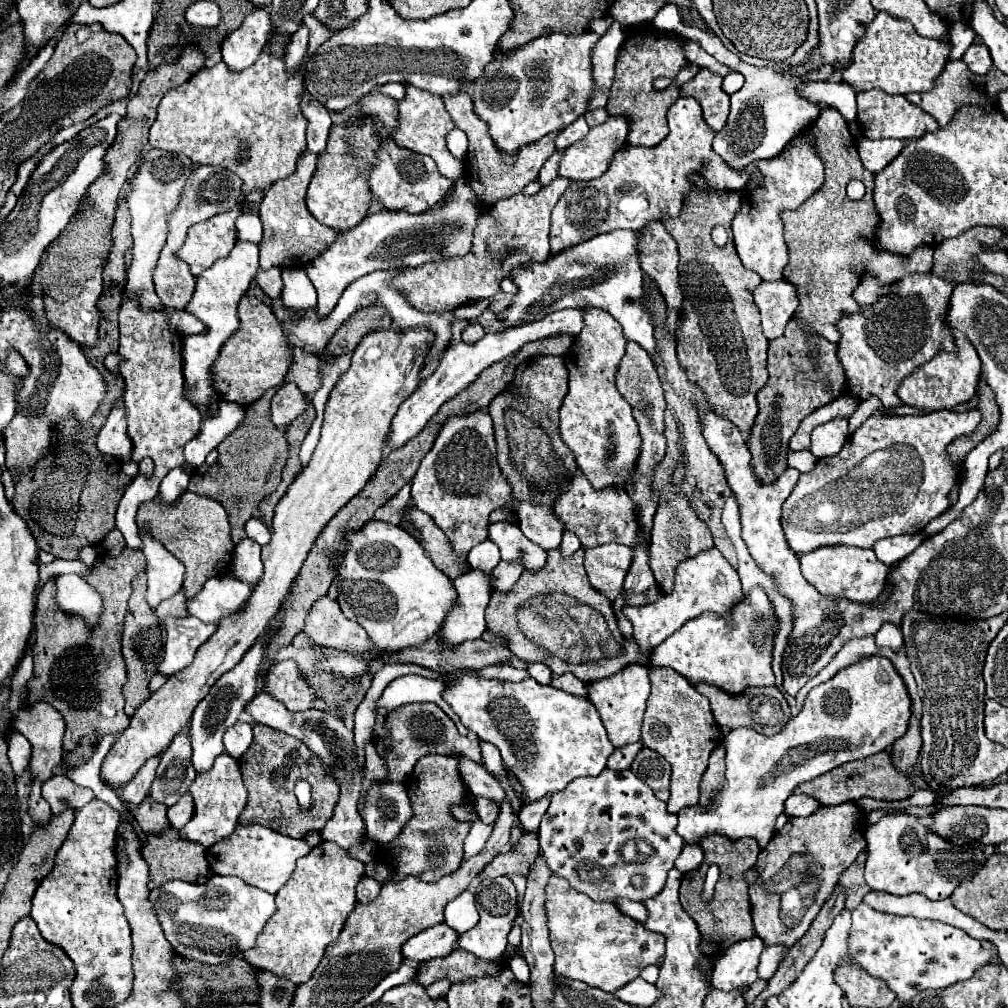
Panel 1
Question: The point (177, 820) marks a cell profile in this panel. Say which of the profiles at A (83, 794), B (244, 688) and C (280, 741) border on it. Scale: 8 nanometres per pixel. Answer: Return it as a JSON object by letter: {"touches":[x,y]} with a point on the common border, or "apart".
{"A":"apart","B":"apart","C":"apart"}

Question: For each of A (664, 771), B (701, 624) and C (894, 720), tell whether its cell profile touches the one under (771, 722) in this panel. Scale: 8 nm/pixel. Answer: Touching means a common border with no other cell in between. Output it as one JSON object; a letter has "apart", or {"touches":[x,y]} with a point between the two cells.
{"A":"apart","B":{"touches":[731,692]},"C":{"touches":[762,732]}}

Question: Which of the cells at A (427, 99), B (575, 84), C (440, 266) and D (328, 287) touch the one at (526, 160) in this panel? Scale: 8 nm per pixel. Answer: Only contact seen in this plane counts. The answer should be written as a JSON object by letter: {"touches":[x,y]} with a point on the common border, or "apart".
{"A":{"touches":[448,112]},"B":{"touches":[494,140]},"C":{"touches":[502,198]},"D":{"touches":[473,192]}}

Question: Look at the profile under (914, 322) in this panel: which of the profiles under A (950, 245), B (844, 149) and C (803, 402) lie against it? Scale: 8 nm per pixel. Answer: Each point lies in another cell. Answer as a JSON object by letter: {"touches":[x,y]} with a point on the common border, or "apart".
{"A":{"touches":[944,276]},"B":{"touches":[843,316]},"C":{"touches":[841,367]}}

